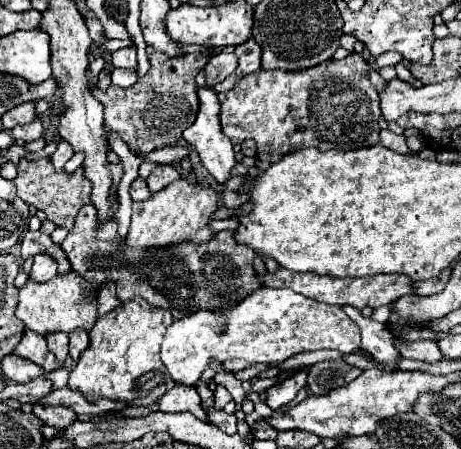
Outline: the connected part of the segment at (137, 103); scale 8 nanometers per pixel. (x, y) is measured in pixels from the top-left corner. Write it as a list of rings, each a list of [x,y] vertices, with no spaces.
[[[153,52],[149,72],[129,88],[109,86],[107,92],[99,92],[93,86],[93,94],[105,106],[105,128],[115,130],[131,150],[149,152],[153,148],[173,146],[185,128],[195,122],[199,108],[195,76],[205,66],[201,54],[185,54],[179,58],[169,58],[161,52]]]

